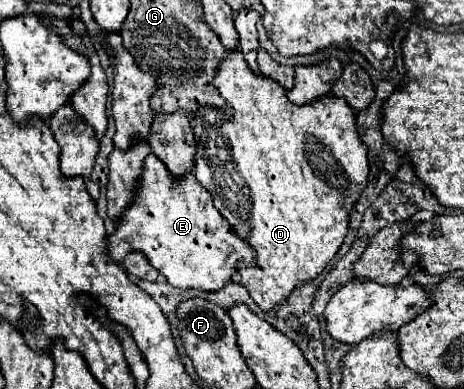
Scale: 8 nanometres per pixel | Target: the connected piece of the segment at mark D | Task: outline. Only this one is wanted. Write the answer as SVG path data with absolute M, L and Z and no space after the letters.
M232 48L220 60L214 86L232 108L232 118L226 120L226 112L218 112L218 108L202 108L198 116L192 116L194 138L198 140L194 176L212 194L214 206L236 234L256 250L254 266L240 264L240 284L262 310L274 312L274 306L298 284L318 276L344 242L348 214L366 188L368 150L358 138L354 112L346 100L326 94L302 106L290 104L286 90L276 80L250 70L240 48Z

